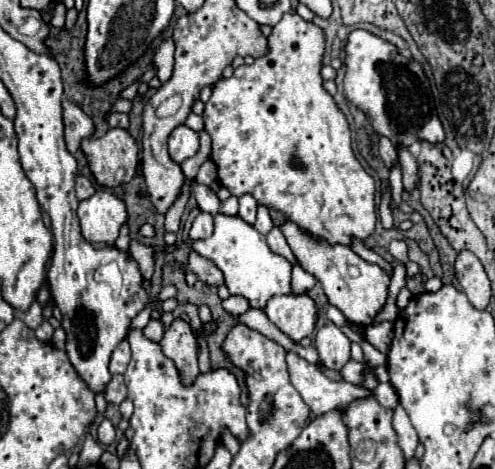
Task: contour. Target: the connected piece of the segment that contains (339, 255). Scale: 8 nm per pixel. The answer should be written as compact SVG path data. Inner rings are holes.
M286 221L282 227L282 233L294 251L298 263L304 267L304 271L312 273L324 287L324 293L328 301L338 307L346 319L356 319L356 323L370 325L376 313L386 303L390 277L372 263L366 263L360 255L356 255L350 247L328 247L328 243L320 239L312 239L308 233L300 231L294 223Z

